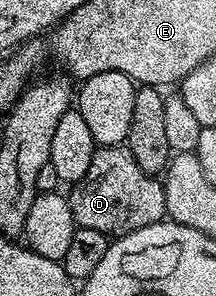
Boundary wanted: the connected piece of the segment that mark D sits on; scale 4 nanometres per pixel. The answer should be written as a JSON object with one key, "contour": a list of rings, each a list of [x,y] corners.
{"contour":[[[126,145],[96,146],[93,161],[89,161],[89,169],[85,172],[85,177],[70,188],[69,198],[76,227],[97,229],[97,233],[105,233],[109,237],[128,235],[137,229],[145,229],[145,225],[164,222],[167,214],[162,182],[156,176],[145,173],[141,165],[137,165],[137,160],[133,158],[133,153],[129,153]]]}

